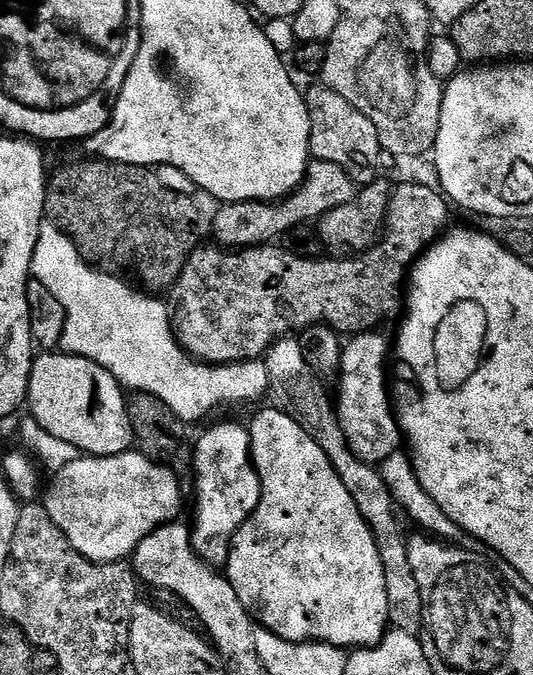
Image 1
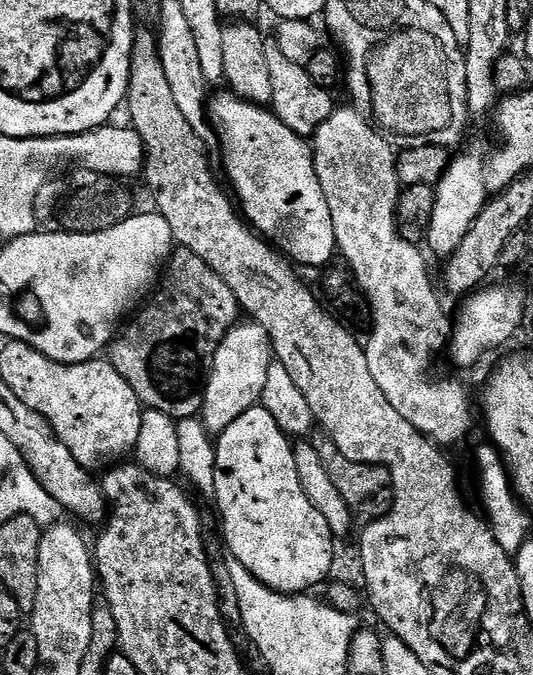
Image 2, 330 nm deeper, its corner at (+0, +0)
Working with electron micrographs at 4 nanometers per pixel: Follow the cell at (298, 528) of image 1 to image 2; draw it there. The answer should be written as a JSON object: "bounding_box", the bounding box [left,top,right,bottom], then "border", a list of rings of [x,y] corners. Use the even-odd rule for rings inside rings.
{"bounding_box":[214,406,334,594],"border":[[[257,406],[246,410],[246,414],[242,414],[238,418],[234,418],[234,422],[230,422],[230,426],[226,426],[226,430],[219,433],[215,437],[214,443],[216,446],[216,469],[214,470],[214,490],[216,491],[214,503],[220,511],[220,520],[224,523],[224,532],[222,531],[222,539],[226,545],[227,551],[230,553],[231,559],[235,563],[246,566],[246,570],[250,570],[250,574],[258,578],[258,582],[265,588],[272,588],[275,592],[285,594],[304,594],[315,584],[320,584],[332,572],[332,544],[334,537],[327,525],[322,514],[315,509],[310,498],[303,490],[302,482],[299,481],[298,469],[295,466],[293,445],[290,443],[289,437],[286,435],[283,428],[278,426],[275,418],[269,414],[263,406]]]}

